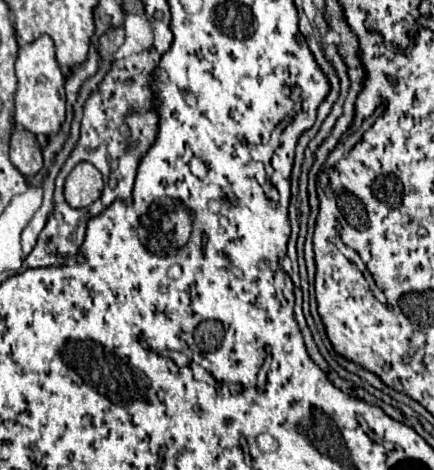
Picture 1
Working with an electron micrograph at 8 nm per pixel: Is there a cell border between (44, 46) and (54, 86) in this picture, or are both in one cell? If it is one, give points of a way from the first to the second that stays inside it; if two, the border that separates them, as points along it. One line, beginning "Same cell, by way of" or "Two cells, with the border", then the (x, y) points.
Same cell, by way of (49, 67)

